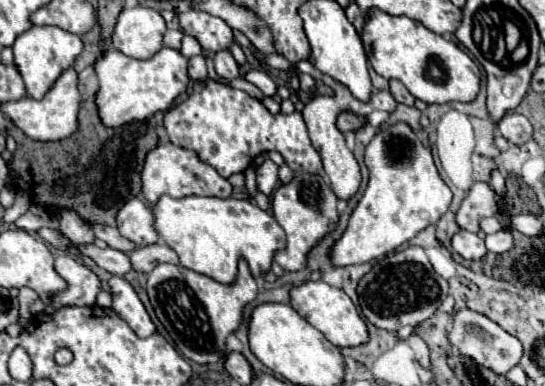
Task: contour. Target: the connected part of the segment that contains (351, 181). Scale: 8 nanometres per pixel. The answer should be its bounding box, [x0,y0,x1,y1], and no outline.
[303,85,397,201]

